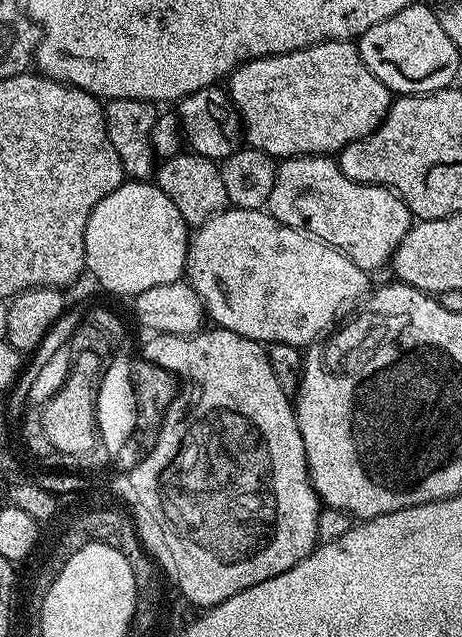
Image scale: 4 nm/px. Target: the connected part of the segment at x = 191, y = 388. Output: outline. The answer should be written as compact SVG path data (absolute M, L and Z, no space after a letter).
M212 326L210 329L204 329L197 332L193 336L186 335L161 335L152 334L151 339L142 340L141 355L142 358L148 359L153 365L161 365L161 369L171 372L178 380L179 384L175 392L175 400L167 407L167 412L163 414L163 422L159 425L158 434L154 436L153 442L150 444L149 450L144 454L142 461L136 465L132 471L126 472L122 476L123 480L117 486L117 492L122 496L128 497L129 503L135 503L135 511L137 512L138 525L143 527L143 532L137 536L139 543L147 546L147 551L156 559L158 566L164 576L170 582L177 585L177 589L181 589L185 593L185 597L190 599L199 599L199 603L215 603L215 599L222 599L223 602L229 601L229 597L233 597L237 593L241 593L245 589L249 589L253 585L261 585L261 581L269 581L269 577L277 577L277 573L285 573L289 569L293 569L293 565L297 565L297 561L301 561L305 556L310 555L317 546L317 523L319 521L319 513L321 510L321 500L317 492L313 489L311 478L307 472L307 462L305 461L305 441L301 437L301 429L297 425L297 417L295 416L295 408L292 400L289 398L289 392L281 389L281 381L277 381L277 373L273 373L273 365L269 365L269 357L267 356L267 347L262 343L241 337L241 333L233 333L224 327Z

